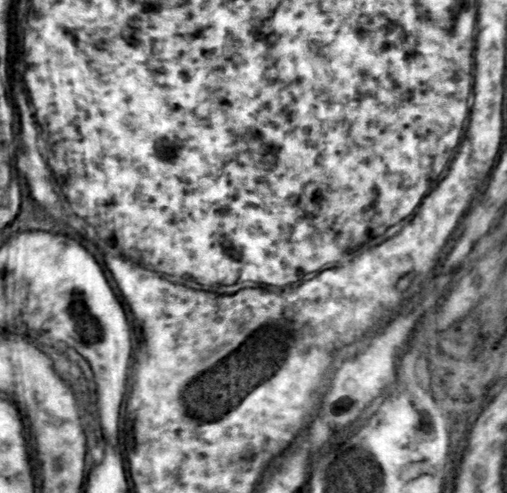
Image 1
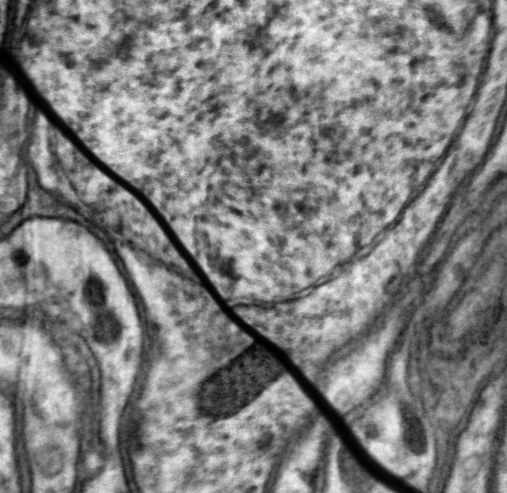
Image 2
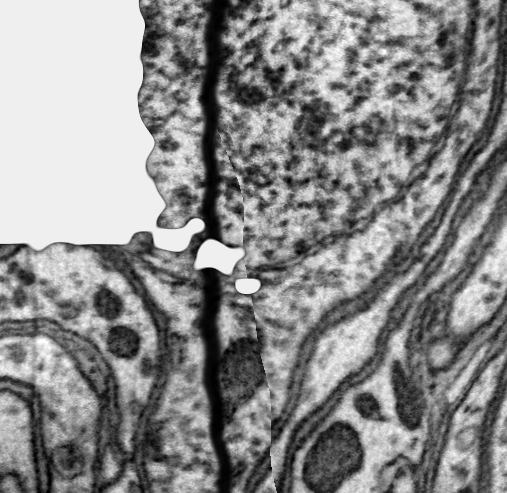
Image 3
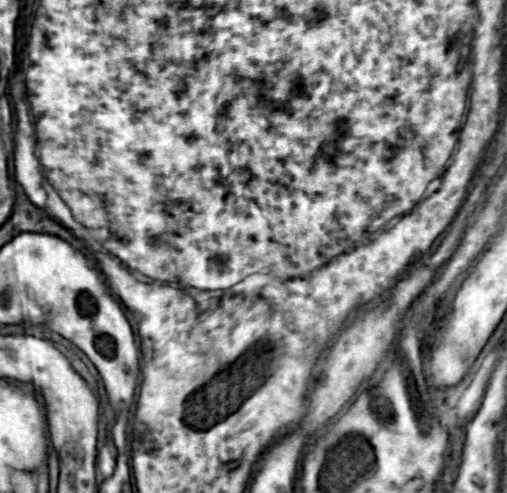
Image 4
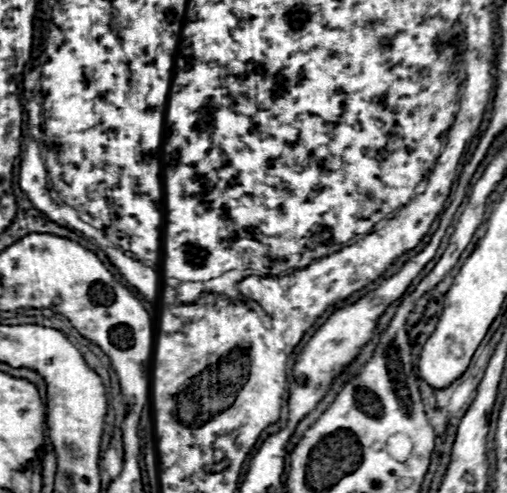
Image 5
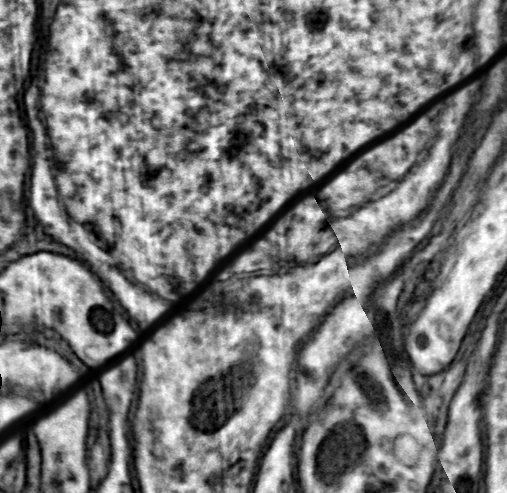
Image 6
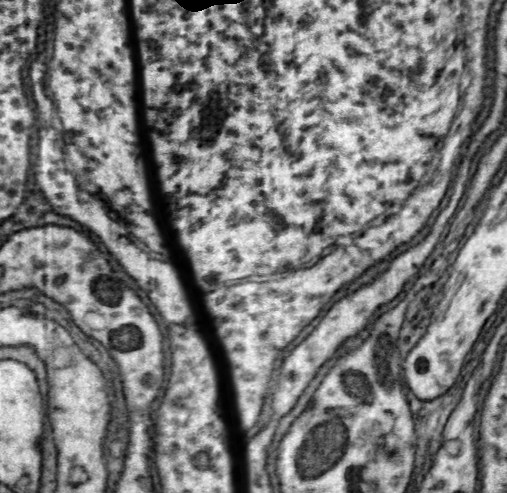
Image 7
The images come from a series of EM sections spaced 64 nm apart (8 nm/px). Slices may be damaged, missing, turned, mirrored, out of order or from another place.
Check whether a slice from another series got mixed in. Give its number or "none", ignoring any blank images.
none

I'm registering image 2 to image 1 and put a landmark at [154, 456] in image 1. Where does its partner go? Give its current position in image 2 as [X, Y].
[162, 457]

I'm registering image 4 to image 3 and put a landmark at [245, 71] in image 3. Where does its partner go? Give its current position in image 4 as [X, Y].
[277, 86]

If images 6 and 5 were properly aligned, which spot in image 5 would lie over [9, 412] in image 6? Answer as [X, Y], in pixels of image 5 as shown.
[0, 381]

